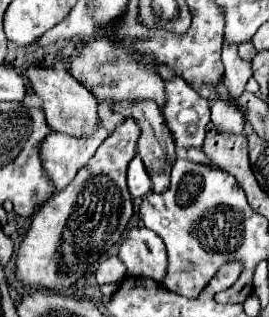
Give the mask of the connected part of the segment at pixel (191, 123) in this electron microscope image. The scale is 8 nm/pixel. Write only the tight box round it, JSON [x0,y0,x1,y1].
[136,53,210,149]

